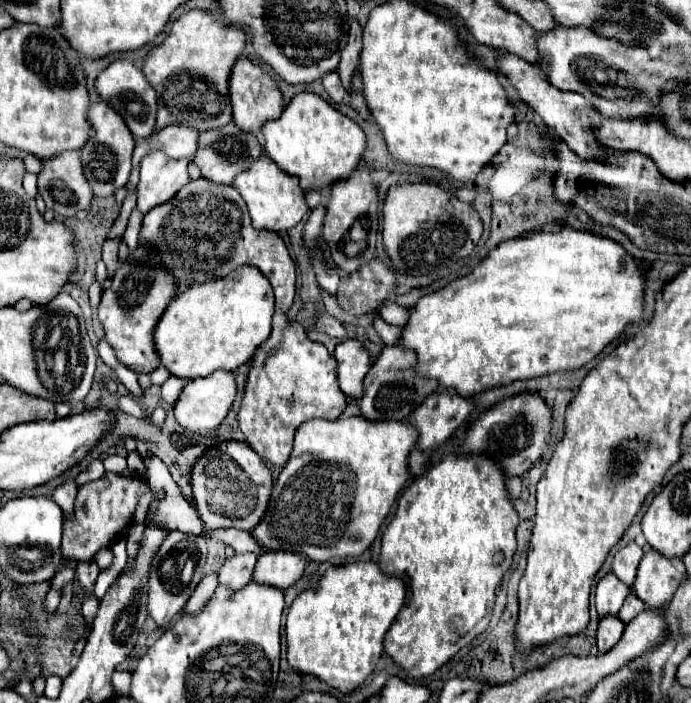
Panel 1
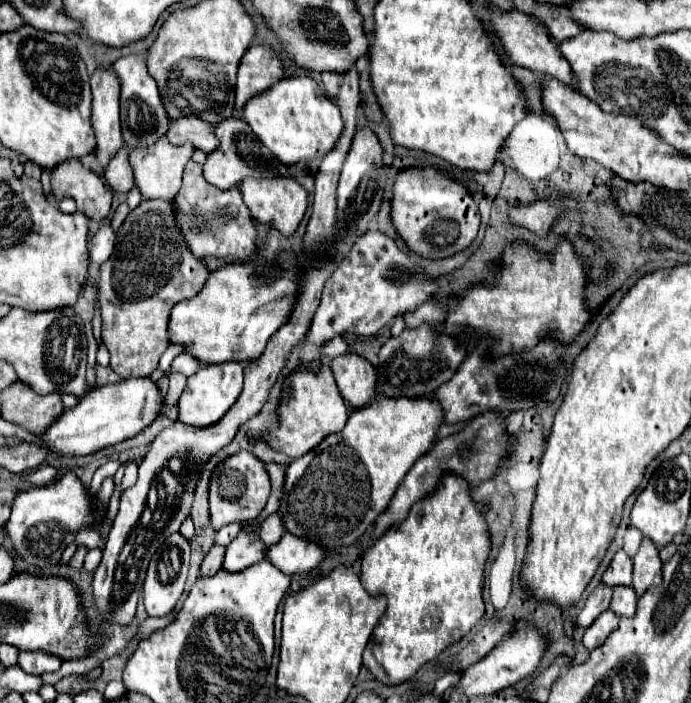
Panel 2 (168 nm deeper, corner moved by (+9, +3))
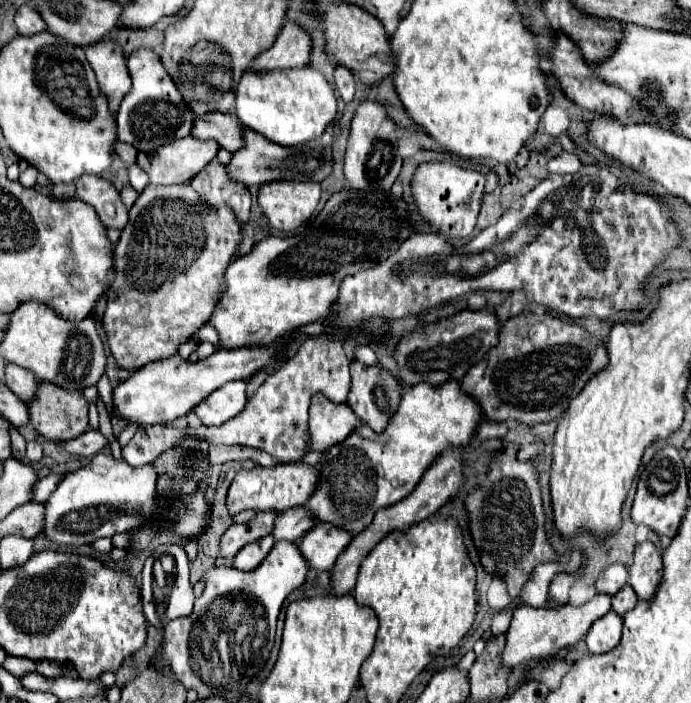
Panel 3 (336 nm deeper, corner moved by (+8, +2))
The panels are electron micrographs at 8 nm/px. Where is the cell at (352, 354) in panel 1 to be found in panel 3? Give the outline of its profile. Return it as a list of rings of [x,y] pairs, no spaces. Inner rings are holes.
[[[360,362],[350,364],[350,376],[348,406],[364,424],[382,432],[398,406],[398,396],[402,396],[400,382],[380,366],[364,366]]]

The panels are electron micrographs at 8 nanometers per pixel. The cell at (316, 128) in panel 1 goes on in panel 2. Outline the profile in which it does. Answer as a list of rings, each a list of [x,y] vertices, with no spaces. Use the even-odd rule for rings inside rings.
[[[309,75],[285,77],[267,91],[257,93],[243,107],[243,119],[249,123],[259,141],[279,157],[281,163],[327,155],[343,131],[339,107],[323,95],[317,81]]]

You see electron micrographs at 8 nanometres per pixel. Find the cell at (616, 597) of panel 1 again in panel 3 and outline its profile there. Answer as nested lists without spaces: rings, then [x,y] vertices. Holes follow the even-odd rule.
[[[596,594],[590,602],[584,606],[560,606],[558,610],[548,608],[532,608],[528,604],[522,604],[514,610],[510,628],[506,632],[506,644],[502,648],[502,668],[510,670],[522,670],[530,668],[538,662],[544,662],[552,656],[556,656],[560,650],[568,646],[576,646],[590,630],[592,622],[604,616],[610,610],[610,596],[608,594]]]

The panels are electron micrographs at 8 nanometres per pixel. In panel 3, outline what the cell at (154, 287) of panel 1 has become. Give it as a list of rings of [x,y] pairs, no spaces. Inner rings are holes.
[[[148,184],[130,208],[130,220],[114,246],[114,280],[102,318],[110,354],[126,372],[170,358],[214,310],[222,276],[238,244],[240,228],[230,208],[210,210],[188,186]]]

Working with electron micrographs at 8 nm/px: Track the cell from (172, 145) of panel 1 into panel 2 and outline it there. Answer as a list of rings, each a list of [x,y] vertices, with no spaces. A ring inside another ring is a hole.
[[[181,117],[171,121],[167,139],[173,145],[183,145],[183,143],[193,143],[197,149],[209,153],[217,149],[217,137],[213,135],[213,123],[205,123],[203,119],[197,117]]]

